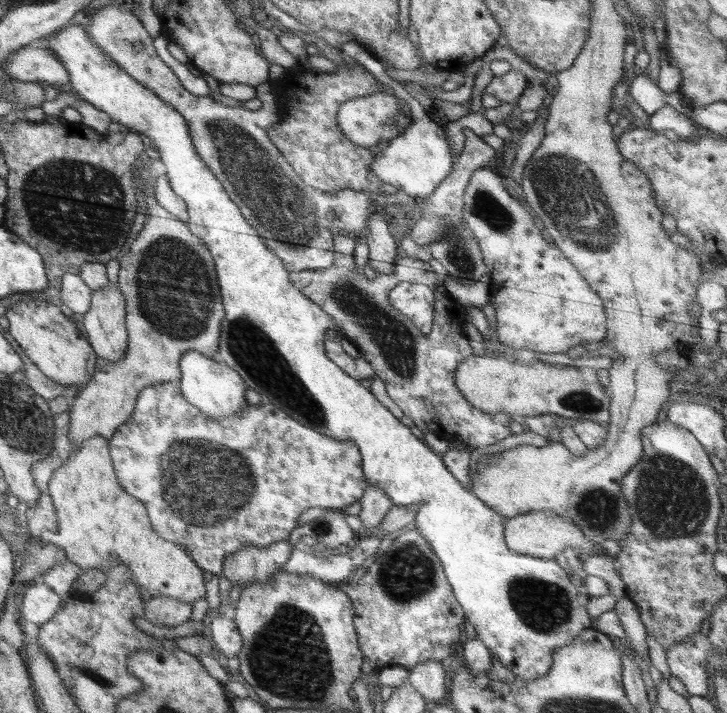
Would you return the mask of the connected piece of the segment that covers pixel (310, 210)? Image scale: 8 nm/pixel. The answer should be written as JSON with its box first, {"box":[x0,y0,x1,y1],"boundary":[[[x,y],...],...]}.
{"box":[90,5,378,272],"boundary":[[[106,5],[100,10],[90,12],[92,26],[90,33],[102,50],[112,55],[121,69],[134,80],[158,95],[168,106],[173,106],[185,119],[189,128],[191,141],[202,163],[212,171],[212,174],[222,183],[222,188],[228,198],[238,207],[246,222],[257,230],[265,245],[284,263],[289,272],[300,270],[324,269],[333,265],[335,259],[334,235],[330,228],[336,228],[341,233],[355,237],[367,233],[371,214],[377,212],[378,204],[373,196],[343,188],[337,192],[325,192],[313,186],[308,186],[286,162],[282,153],[269,139],[267,130],[280,120],[279,105],[273,95],[262,94],[263,105],[258,110],[248,110],[244,107],[232,107],[216,102],[209,96],[195,96],[185,89],[174,72],[156,54],[153,38],[148,35],[143,24],[132,10],[119,5]]]}

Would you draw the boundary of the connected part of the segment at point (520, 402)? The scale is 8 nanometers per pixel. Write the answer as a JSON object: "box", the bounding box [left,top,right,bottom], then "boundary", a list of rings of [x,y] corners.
{"box":[456,354,611,426],"boundary":[[[502,354],[470,355],[456,370],[458,391],[472,407],[488,414],[506,413],[522,419],[526,416],[556,414],[578,421],[592,420],[608,426],[611,396],[602,384],[588,382],[572,366],[543,363],[516,363]]]}

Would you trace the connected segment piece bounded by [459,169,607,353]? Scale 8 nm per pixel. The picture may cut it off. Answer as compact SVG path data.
M486 169L475 171L470 177L469 183L465 188L463 210L460 219L465 223L477 237L479 247L483 254L483 261L487 266L487 273L491 276L491 300L495 304L496 336L500 343L515 349L527 348L535 352L566 353L572 346L582 346L590 342L598 342L607 335L607 318L605 315L605 306L603 300L590 288L590 285L582 278L582 275L574 268L574 265L566 258L565 254L552 243L545 234L541 233L533 221L533 214L527 205L521 200L518 194L510 192L506 186L505 179L500 174L488 171Z

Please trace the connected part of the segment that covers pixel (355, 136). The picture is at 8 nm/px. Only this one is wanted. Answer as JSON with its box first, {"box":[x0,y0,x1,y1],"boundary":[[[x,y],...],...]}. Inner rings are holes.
{"box":[337,92,411,149],"boundary":[[[378,92],[370,96],[362,96],[358,100],[350,100],[350,102],[341,104],[337,114],[338,126],[352,143],[376,149],[380,140],[388,142],[407,130],[411,119],[405,119],[401,115],[405,107],[405,104],[395,95]],[[397,120],[399,120],[399,128],[395,127]]]}

